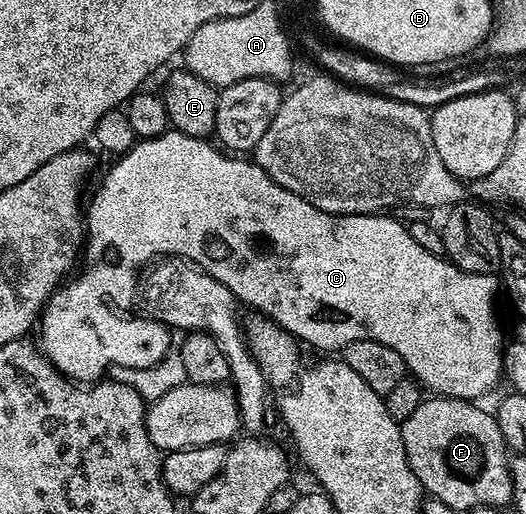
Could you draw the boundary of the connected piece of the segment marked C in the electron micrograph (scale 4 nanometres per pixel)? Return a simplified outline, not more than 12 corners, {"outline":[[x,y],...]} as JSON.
{"outline":[[168,128],[85,206],[39,349],[144,370],[141,271],[188,258],[300,343],[389,344],[432,395],[504,377],[495,274],[330,214]]}

